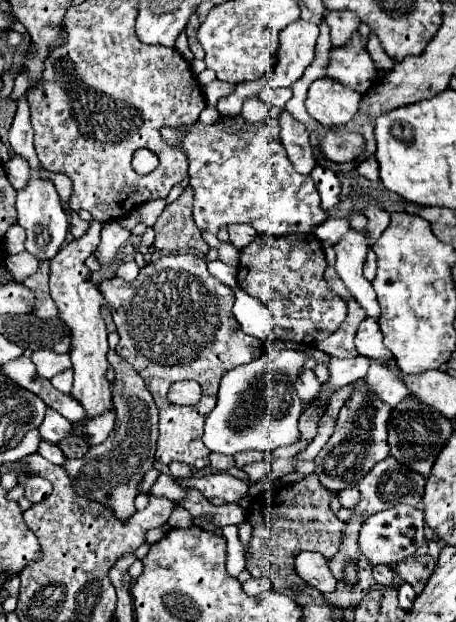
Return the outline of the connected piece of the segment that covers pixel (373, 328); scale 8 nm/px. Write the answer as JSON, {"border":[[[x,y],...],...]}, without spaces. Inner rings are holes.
{"border":[[[370,317],[360,323],[356,333],[356,345],[358,345],[358,351],[362,351],[372,359],[382,359],[384,363],[392,363],[392,365],[396,363],[396,359],[382,343],[382,331],[378,327],[378,321],[372,321]]]}

